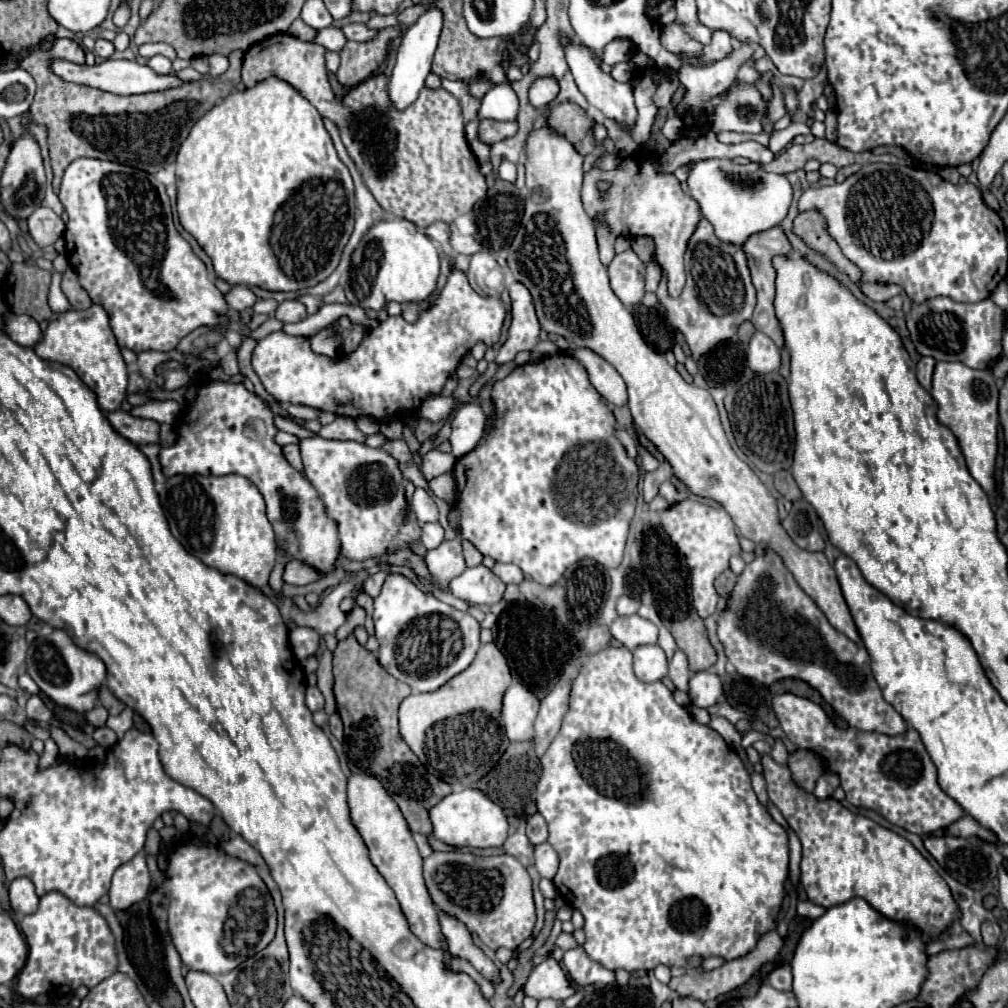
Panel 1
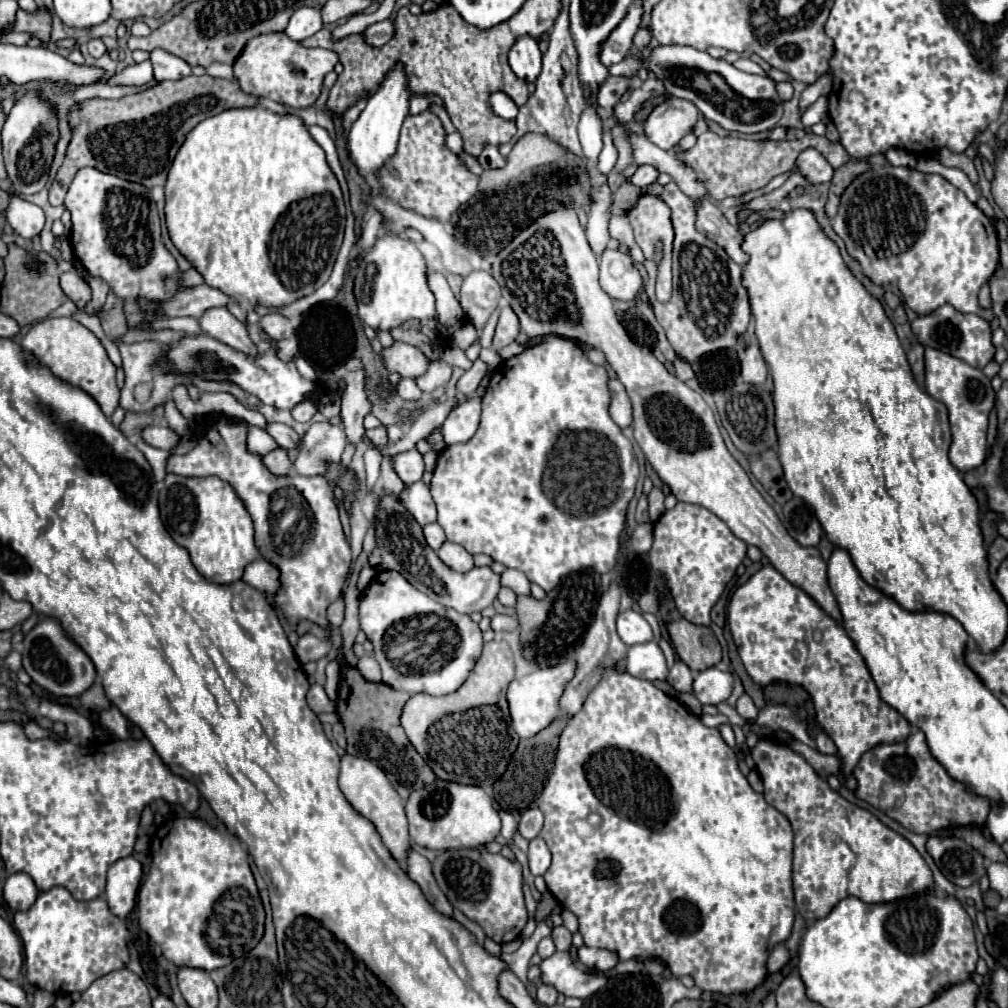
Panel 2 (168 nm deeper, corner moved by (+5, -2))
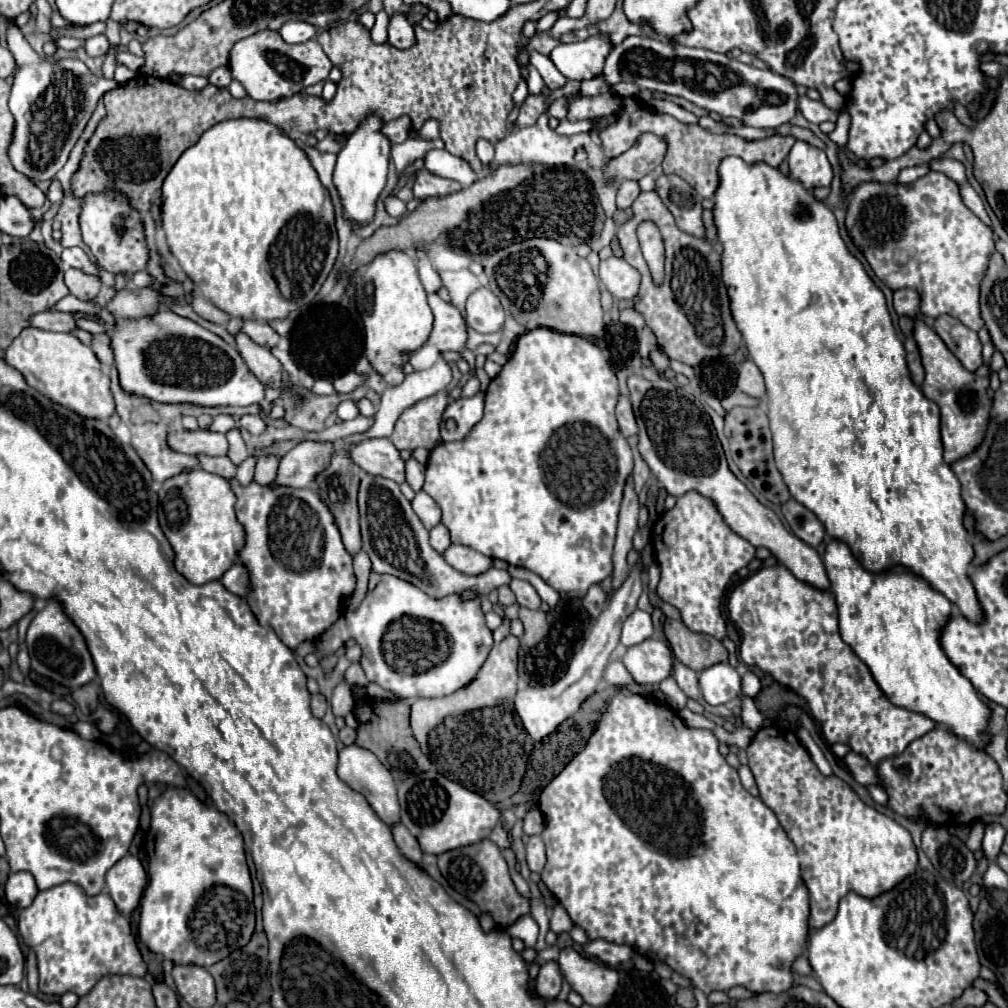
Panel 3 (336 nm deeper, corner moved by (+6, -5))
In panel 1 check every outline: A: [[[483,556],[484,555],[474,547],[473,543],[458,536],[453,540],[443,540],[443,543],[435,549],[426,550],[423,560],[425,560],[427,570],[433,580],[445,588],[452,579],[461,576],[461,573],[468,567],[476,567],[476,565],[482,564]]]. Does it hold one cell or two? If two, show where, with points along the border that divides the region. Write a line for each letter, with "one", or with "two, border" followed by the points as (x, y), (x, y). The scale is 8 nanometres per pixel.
A: two, border (461, 538), (461, 553), (464, 562), (468, 566)

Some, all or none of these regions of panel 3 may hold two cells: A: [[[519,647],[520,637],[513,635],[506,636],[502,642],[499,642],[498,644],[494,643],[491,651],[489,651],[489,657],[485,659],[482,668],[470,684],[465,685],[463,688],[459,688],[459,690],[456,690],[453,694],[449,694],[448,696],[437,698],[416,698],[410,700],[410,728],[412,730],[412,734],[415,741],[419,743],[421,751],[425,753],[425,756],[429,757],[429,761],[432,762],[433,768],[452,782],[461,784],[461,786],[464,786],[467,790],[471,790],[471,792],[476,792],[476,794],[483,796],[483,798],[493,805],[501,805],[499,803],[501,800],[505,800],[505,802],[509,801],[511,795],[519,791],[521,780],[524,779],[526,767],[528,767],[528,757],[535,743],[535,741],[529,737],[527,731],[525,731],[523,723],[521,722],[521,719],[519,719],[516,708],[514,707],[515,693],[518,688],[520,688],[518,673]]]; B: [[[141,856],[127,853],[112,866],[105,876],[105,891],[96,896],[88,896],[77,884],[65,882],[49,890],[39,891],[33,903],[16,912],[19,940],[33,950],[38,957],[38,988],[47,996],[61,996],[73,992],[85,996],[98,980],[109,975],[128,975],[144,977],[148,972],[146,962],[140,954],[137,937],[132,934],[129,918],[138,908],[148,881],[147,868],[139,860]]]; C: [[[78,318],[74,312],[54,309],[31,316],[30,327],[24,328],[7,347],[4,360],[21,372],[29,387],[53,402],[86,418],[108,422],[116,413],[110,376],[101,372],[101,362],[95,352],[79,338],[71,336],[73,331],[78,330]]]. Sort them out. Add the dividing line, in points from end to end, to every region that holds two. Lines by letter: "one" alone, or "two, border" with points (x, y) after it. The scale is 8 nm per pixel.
A: one
B: two, border (105, 889), (112, 899), (115, 908), (127, 917)
C: two, border (30, 327), (40, 327), (70, 335)

